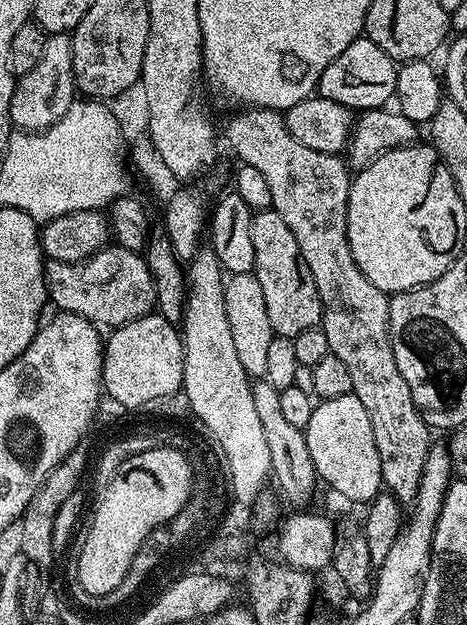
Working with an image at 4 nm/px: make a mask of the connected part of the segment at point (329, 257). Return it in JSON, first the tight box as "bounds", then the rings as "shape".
{"bounds":[226,107,432,506],"shape":[[[243,107],[235,112],[238,113],[226,124],[226,140],[230,143],[231,150],[239,156],[237,159],[241,163],[256,166],[256,170],[260,170],[260,174],[264,174],[264,179],[268,181],[268,187],[272,189],[273,211],[278,212],[280,218],[284,218],[288,230],[292,230],[292,234],[296,237],[296,246],[300,246],[300,254],[304,254],[304,262],[308,262],[308,270],[312,270],[312,278],[316,278],[316,290],[320,294],[320,302],[322,303],[322,323],[320,327],[324,330],[324,334],[328,334],[330,355],[340,358],[340,362],[344,362],[344,366],[348,366],[348,375],[352,377],[352,395],[364,406],[364,410],[368,410],[368,418],[372,422],[372,434],[376,438],[376,454],[380,454],[380,474],[382,475],[385,491],[392,493],[398,499],[400,505],[410,506],[414,503],[417,487],[420,486],[421,474],[424,471],[424,460],[428,458],[429,448],[432,443],[432,437],[430,437],[432,429],[427,417],[419,412],[416,402],[412,402],[412,390],[408,390],[408,382],[404,382],[404,374],[400,374],[400,369],[396,367],[396,358],[392,358],[392,342],[388,334],[390,296],[376,290],[376,286],[372,286],[372,282],[368,282],[368,278],[364,278],[364,274],[360,270],[360,266],[356,266],[356,258],[352,258],[352,250],[348,246],[348,226],[346,223],[348,222],[348,194],[350,193],[350,181],[352,179],[351,169],[341,155],[321,153],[298,142],[288,130],[285,115],[277,108]]]}

